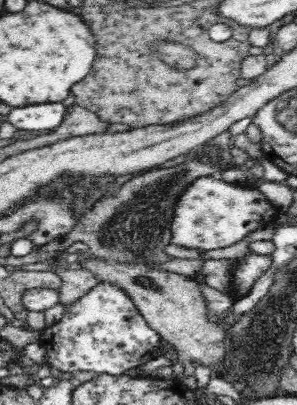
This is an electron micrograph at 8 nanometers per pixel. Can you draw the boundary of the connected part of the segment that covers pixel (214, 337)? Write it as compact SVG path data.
M85 259L77 265L97 277L99 283L117 285L123 289L139 315L147 321L147 325L159 334L163 342L173 345L180 354L178 359L199 360L203 365L215 365L227 355L226 337L228 336L228 317L219 316L216 323L205 319L205 299L197 287L198 278L182 276L175 272L145 269L141 265L107 262L101 259Z

